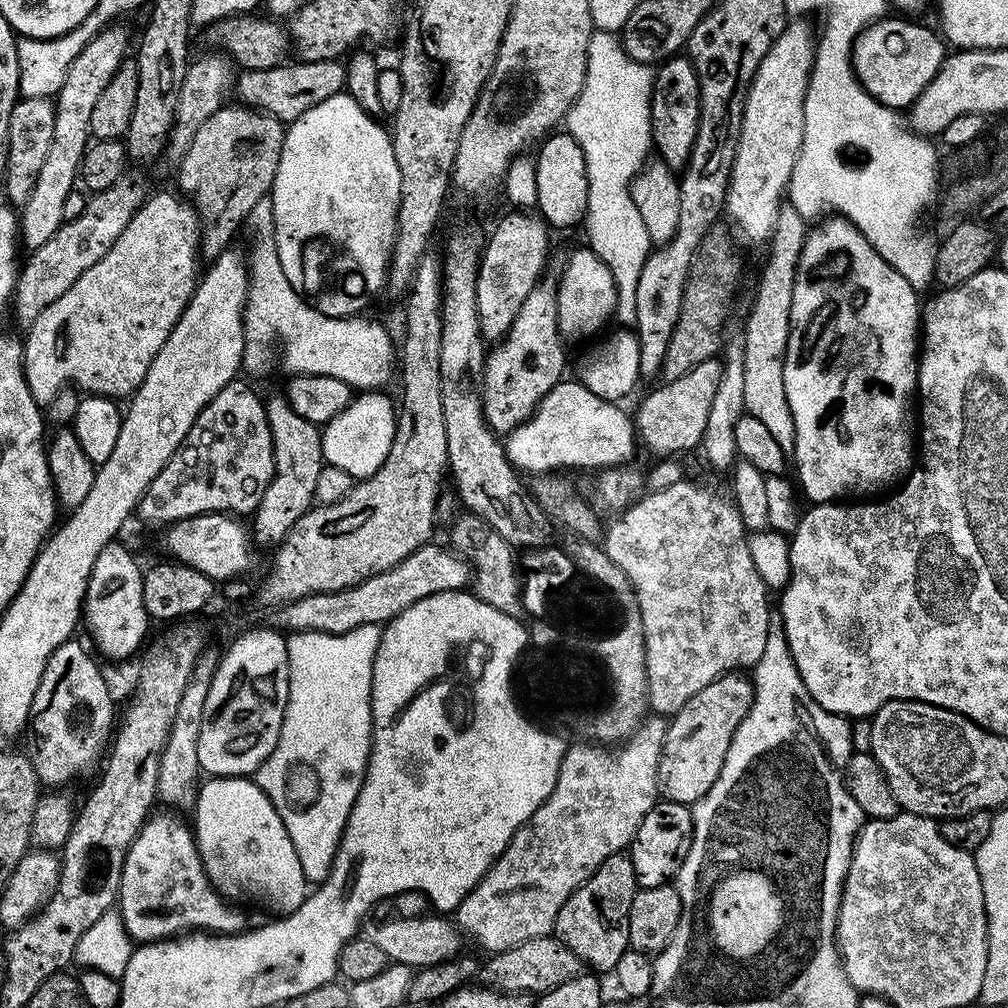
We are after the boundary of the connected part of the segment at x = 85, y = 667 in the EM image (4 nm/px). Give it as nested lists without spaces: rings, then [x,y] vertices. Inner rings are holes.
[[[67,640],[54,650],[54,654],[50,654],[50,662],[46,662],[42,682],[38,682],[38,690],[34,694],[34,711],[30,717],[30,759],[44,786],[68,786],[64,784],[82,775],[87,768],[94,767],[96,763],[97,767],[109,747],[118,716],[118,708],[116,712],[112,705],[112,692],[95,658],[78,640]]]

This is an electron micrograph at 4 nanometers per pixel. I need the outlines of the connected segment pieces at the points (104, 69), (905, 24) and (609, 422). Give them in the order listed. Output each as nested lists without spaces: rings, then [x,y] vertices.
[[[116,26],[103,28],[70,62],[70,70],[66,70],[66,82],[62,90],[54,97],[56,117],[54,118],[54,138],[50,142],[50,151],[46,154],[46,162],[42,162],[42,170],[38,170],[38,182],[34,182],[34,190],[30,198],[22,206],[19,213],[20,235],[25,249],[31,250],[45,244],[53,236],[61,224],[65,223],[63,211],[66,198],[77,187],[80,175],[80,163],[84,151],[88,148],[92,131],[90,130],[90,114],[98,103],[102,90],[110,86],[110,78],[124,63],[128,52],[128,36],[119,32]]]
[[[881,18],[867,24],[852,41],[852,69],[858,82],[879,104],[897,110],[911,109],[912,103],[930,86],[942,66],[946,44],[935,31],[912,18]]]
[[[561,380],[547,392],[532,418],[505,437],[507,458],[526,474],[550,474],[574,467],[603,470],[625,465],[631,461],[628,459],[638,437],[633,417],[620,407],[592,394],[577,380]]]

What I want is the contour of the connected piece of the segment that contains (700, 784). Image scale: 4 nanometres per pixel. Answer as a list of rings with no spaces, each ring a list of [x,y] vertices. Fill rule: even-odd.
[[[739,671],[719,676],[710,686],[702,686],[694,698],[675,710],[676,717],[667,721],[664,745],[660,751],[660,764],[656,767],[656,787],[659,795],[670,802],[694,805],[718,782],[726,750],[752,705],[752,682]]]

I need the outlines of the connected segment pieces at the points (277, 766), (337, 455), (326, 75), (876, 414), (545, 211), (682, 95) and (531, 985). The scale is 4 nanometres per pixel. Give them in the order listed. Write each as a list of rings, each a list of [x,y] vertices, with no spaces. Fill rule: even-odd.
[[[371,624],[370,626],[358,626],[346,634],[326,634],[325,632],[294,632],[287,637],[288,641],[288,701],[282,718],[282,730],[274,750],[262,762],[262,766],[256,769],[254,779],[256,785],[262,789],[270,798],[274,810],[284,819],[286,834],[290,834],[290,842],[294,842],[294,850],[298,854],[298,862],[302,862],[302,870],[306,878],[313,885],[319,886],[327,880],[336,852],[340,848],[340,839],[344,833],[344,827],[348,821],[350,810],[360,793],[360,787],[364,781],[364,775],[368,769],[368,759],[372,749],[372,667],[376,651],[380,645],[381,625]]]
[[[364,390],[344,405],[329,424],[323,425],[324,458],[327,463],[346,470],[353,478],[372,476],[386,462],[396,433],[397,409],[394,400],[380,390]]]
[[[306,60],[303,62],[285,62],[267,68],[241,71],[238,76],[239,103],[249,108],[259,108],[261,112],[269,112],[282,122],[291,122],[302,118],[310,106],[318,106],[318,102],[326,102],[334,94],[345,91],[346,68],[340,60]]]
[[[832,214],[829,220],[824,220],[816,229],[809,231],[804,238],[804,245],[800,251],[800,257],[796,263],[796,277],[794,278],[794,292],[792,301],[790,302],[790,330],[788,331],[788,341],[784,350],[784,365],[782,366],[782,386],[786,388],[786,402],[790,406],[790,414],[794,420],[794,450],[790,453],[791,459],[794,461],[794,472],[796,468],[796,476],[800,479],[800,488],[809,496],[812,504],[831,504],[833,502],[844,502],[849,498],[872,498],[883,488],[891,489],[893,486],[899,485],[901,481],[907,477],[908,473],[914,467],[914,397],[918,392],[918,341],[922,336],[922,300],[919,300],[917,289],[910,286],[910,282],[906,282],[906,278],[902,278],[902,274],[898,274],[898,270],[894,270],[894,266],[890,266],[890,262],[886,262],[882,258],[882,254],[878,254],[878,250],[874,250],[874,246],[865,238],[862,233],[857,230],[849,220],[844,219],[839,214]]]
[[[560,130],[549,135],[539,145],[538,151],[540,153],[535,153],[534,159],[538,182],[536,208],[539,215],[553,229],[572,228],[588,215],[588,171],[582,146],[578,146],[578,142],[567,131]]]
[[[677,54],[655,69],[650,98],[650,122],[655,155],[664,161],[666,167],[683,170],[694,150],[700,125],[700,83],[687,55]]]
[[[555,935],[530,938],[501,952],[489,955],[483,961],[478,977],[481,985],[495,988],[498,992],[513,994],[539,994],[570,982],[570,978],[581,975],[580,959],[567,946],[557,940]],[[488,959],[488,960],[487,960]],[[533,992],[533,993],[532,993]]]

